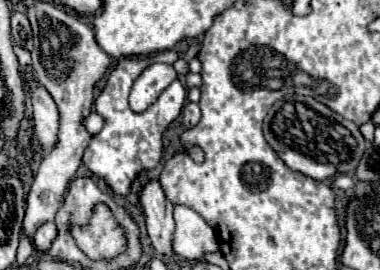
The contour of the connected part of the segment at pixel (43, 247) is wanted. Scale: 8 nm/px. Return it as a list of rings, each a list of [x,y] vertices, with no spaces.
[[[48,222],[48,224],[42,224],[34,236],[34,244],[38,248],[38,252],[42,254],[48,254],[52,242],[56,240],[56,234],[58,234],[58,228],[56,228],[56,222]]]

